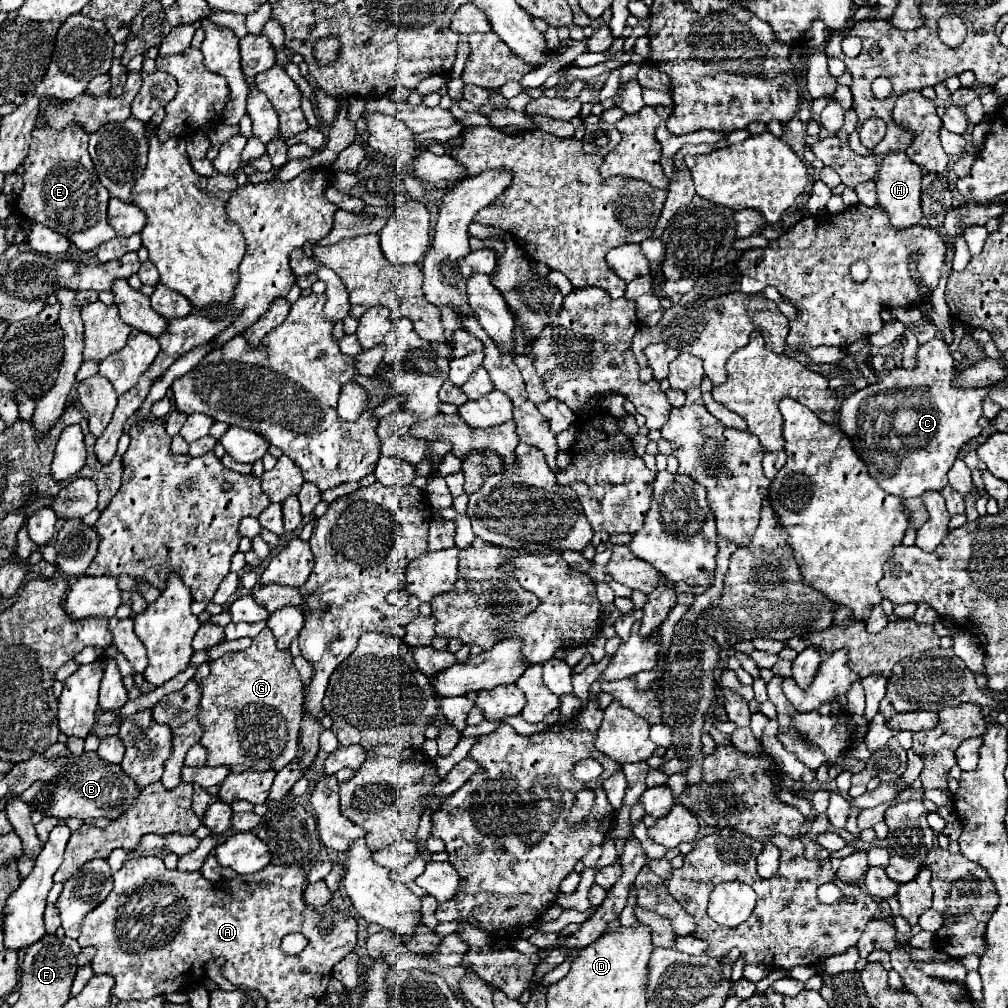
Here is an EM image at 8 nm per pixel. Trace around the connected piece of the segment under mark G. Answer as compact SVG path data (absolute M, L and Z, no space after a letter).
M264 628L252 640L252 646L246 648L244 652L228 652L224 656L220 656L218 660L214 660L210 664L210 676L200 682L200 692L202 692L202 698L200 698L200 704L198 704L198 722L204 728L204 734L202 734L200 742L208 750L208 760L206 760L208 766L230 766L230 770L234 770L234 772L242 772L242 770L266 770L266 768L282 770L286 764L290 764L296 758L296 754L298 754L298 724L302 720L302 682L300 682L298 670L292 664L290 650L280 650L276 646L274 634L268 628Z

